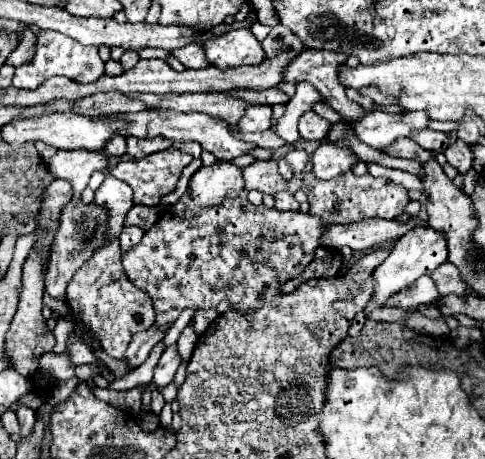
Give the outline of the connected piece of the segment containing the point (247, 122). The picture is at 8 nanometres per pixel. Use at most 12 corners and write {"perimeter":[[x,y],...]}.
{"perimeter":[[250,104],[242,132],[272,128],[272,106]]}

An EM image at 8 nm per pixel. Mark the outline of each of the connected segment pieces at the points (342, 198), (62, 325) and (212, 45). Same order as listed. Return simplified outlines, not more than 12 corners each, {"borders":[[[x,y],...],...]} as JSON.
{"borders":[[[342,172],[302,178],[322,224],[392,220],[408,190],[388,178]],[[66,318],[59,320],[54,328],[55,353],[66,349],[69,333],[74,323]],[[248,28],[228,30],[202,46],[220,70],[256,66],[264,50]]]}

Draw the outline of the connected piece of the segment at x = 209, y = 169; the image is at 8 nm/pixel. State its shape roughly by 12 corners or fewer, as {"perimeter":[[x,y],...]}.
{"perimeter":[[202,166],[188,186],[198,206],[220,206],[242,190],[242,168]]}

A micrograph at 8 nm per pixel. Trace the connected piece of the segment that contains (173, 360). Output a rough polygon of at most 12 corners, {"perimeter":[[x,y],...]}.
{"perimeter":[[168,346],[154,370],[154,384],[168,386],[182,358]]}

